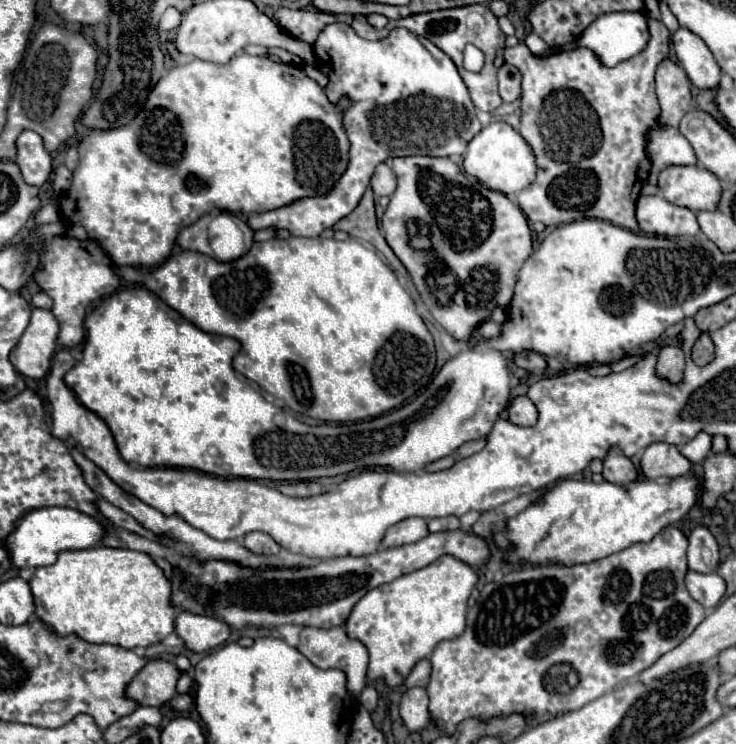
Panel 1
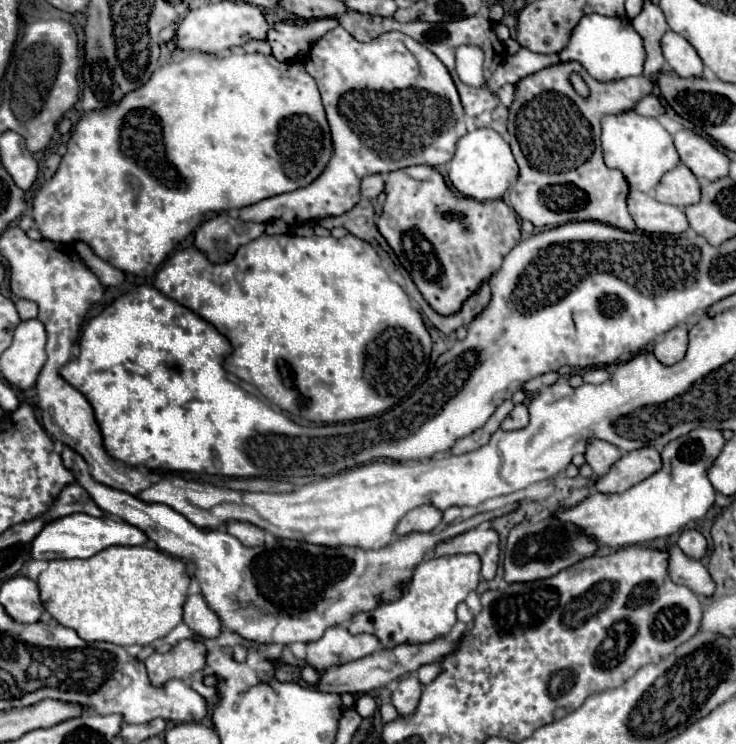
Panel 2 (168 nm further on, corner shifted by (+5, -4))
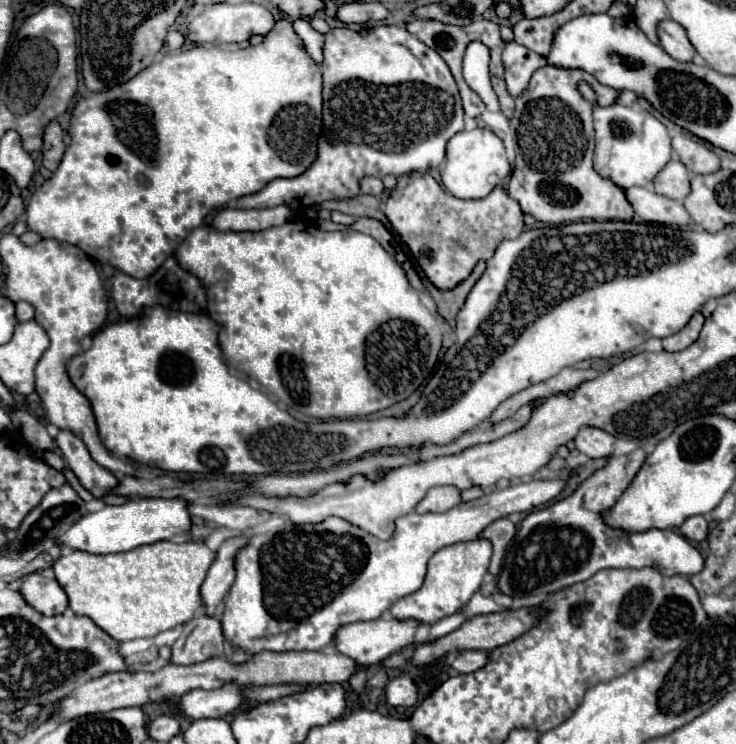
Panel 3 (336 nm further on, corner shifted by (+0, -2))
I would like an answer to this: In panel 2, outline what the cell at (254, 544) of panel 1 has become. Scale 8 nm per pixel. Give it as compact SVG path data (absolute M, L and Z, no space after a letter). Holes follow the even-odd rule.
M229 522L227 532L231 536L235 536L241 544L247 544L251 548L265 544L265 532L253 524L247 524L247 522Z

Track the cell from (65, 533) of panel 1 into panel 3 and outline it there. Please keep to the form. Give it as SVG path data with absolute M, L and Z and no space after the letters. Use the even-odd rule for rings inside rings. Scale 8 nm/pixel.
M130 498L118 506L106 504L102 510L82 516L66 534L58 538L58 544L68 544L70 548L92 554L110 554L134 550L138 546L154 544L160 540L188 536L192 528L192 514L188 504L190 502L184 498Z

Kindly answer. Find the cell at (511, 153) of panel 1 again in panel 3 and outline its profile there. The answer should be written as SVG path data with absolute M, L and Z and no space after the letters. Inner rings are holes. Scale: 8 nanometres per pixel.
M476 128L476 130L462 130L456 136L452 136L446 144L446 158L444 164L440 166L440 178L444 188L462 200L472 200L472 198L484 198L488 196L498 184L502 184L510 174L510 162L504 152L502 140L486 130L486 128Z

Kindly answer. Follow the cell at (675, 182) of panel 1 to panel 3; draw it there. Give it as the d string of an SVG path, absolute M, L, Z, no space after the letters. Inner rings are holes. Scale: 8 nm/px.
M670 160L654 178L654 192L672 200L684 200L690 194L690 174L680 160Z

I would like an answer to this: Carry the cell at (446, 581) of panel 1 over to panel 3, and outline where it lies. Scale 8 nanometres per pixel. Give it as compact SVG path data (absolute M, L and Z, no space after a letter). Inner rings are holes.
M474 538L468 542L456 542L452 546L440 548L428 560L428 574L422 588L404 596L390 608L394 618L400 620L416 618L424 624L434 624L444 616L458 612L472 598L472 594L482 586L484 574L488 572L490 556L492 556L492 544L486 538Z

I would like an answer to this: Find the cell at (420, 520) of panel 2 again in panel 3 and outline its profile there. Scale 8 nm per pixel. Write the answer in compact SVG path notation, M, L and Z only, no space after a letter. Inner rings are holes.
M434 486L428 490L428 494L418 502L416 512L448 512L452 506L460 504L460 490L456 486Z

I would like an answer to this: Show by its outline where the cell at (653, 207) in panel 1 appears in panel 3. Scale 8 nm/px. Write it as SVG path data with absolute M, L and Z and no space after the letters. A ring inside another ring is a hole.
M628 188L626 198L632 204L634 212L644 222L668 224L674 228L688 226L690 216L684 210L684 204L672 198L664 198L648 188Z

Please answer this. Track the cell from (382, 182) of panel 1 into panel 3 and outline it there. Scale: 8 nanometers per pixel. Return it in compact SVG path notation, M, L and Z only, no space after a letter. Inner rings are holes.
M362 178L362 182L360 182L360 192L362 194L378 196L378 194L382 194L382 190L384 190L384 184L382 184L380 178Z

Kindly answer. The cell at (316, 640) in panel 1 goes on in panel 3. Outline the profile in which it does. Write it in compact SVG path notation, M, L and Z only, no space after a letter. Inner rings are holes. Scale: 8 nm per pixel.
M384 616L380 620L374 620L374 622L354 622L354 624L348 624L348 626L342 626L338 632L336 632L336 650L348 658L352 658L358 666L362 666L364 669L357 672L349 679L349 684L352 689L361 694L366 688L367 670L380 664L384 658L388 658L392 652L398 652L406 646L412 646L414 644L414 636L416 636L416 630L420 628L422 624L418 620L398 620L398 618L392 618L392 616Z

